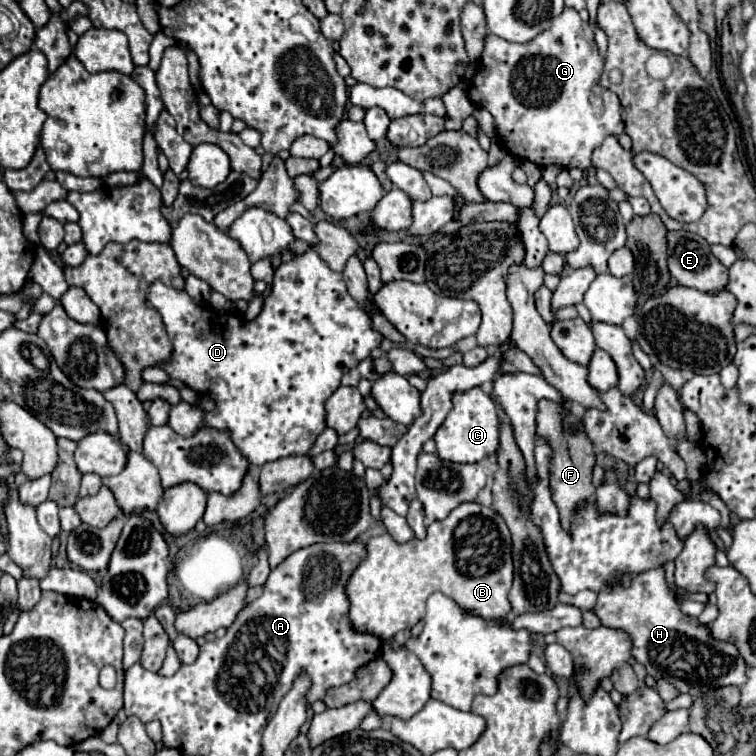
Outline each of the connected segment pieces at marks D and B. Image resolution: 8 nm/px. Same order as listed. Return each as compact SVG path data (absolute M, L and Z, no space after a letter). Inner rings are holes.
M309 248L275 270L273 292L265 298L263 310L253 322L245 322L237 314L217 316L207 304L195 304L185 290L175 290L163 282L151 284L147 302L163 316L163 324L173 342L171 362L163 370L195 392L215 398L217 408L207 412L205 424L227 430L253 470L285 456L307 454L311 442L325 430L325 400L341 386L341 376L365 360L383 340L383 334L373 328L371 316L349 296L343 276L333 272L315 248ZM291 430L299 430L297 438L285 440Z
M475 502L457 506L445 520L427 524L425 540L397 544L389 534L371 536L365 542L367 556L353 570L345 592L349 598L349 618L357 632L373 634L379 640L389 640L397 632L413 628L425 616L425 600L433 592L441 592L455 600L457 606L485 620L499 620L511 612L507 600L513 580L511 534L505 522L491 510ZM467 522L465 536L455 536L455 530Z

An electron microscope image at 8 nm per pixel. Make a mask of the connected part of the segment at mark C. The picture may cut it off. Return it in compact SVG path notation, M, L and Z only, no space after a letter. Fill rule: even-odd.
M471 388L453 394L453 408L433 436L437 456L449 462L479 462L499 448L499 414L493 400L481 390Z

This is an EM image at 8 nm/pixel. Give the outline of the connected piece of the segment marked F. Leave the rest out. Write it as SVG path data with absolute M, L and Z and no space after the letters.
M539 402L539 416L537 416L537 434L551 446L551 462L549 462L549 486L551 486L551 496L553 502L559 508L561 516L561 526L565 532L571 532L573 516L583 502L593 502L595 500L595 486L591 482L593 478L593 466L595 466L595 454L593 454L593 444L585 436L583 430L577 434L567 434L561 426L561 406L555 402Z

